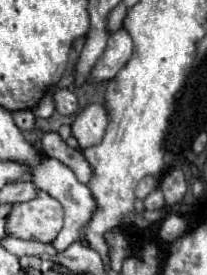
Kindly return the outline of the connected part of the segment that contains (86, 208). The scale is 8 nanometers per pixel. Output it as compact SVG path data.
M49 158L49 162L45 162L45 166L41 166L41 170L37 170L37 174L33 174L33 184L39 188L39 190L45 190L49 196L53 196L55 200L61 202L61 206L65 208L65 226L63 230L59 232L59 236L51 242L55 246L55 250L63 252L67 250L73 242L79 240L79 230L89 222L93 210L95 210L95 202L93 202L93 196L89 192L89 188L81 182L77 182L75 174L71 172L71 168L67 168L65 164L61 164L59 160L55 158Z

